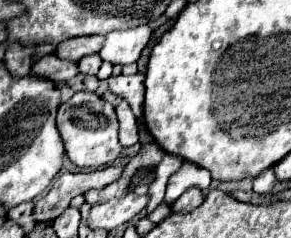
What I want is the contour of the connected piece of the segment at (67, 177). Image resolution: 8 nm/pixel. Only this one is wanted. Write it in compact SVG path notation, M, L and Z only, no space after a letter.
M108 167L92 173L62 173L56 177L52 189L36 201L34 205L34 219L36 221L54 221L68 205L70 199L82 195L88 189L102 189L108 183L116 181L122 173L122 167Z

